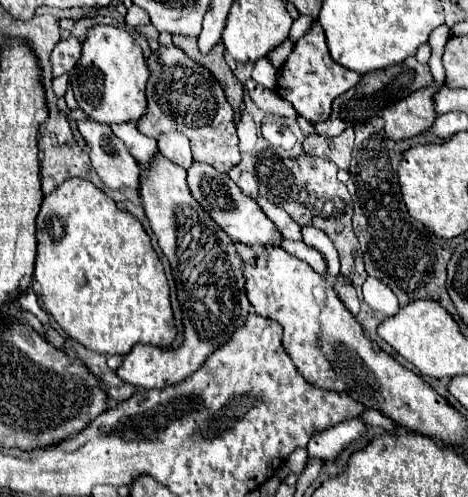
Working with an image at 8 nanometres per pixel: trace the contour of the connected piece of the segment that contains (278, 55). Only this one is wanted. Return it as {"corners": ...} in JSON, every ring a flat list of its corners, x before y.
{"corners":[[285,40,285,42,281,42,279,46,275,46,275,48,267,54,267,60,269,60,271,64,275,64,275,68,279,68,279,64,283,64,283,60,287,60,287,56,291,54,291,50,293,50,293,42,291,42,291,40]]}

